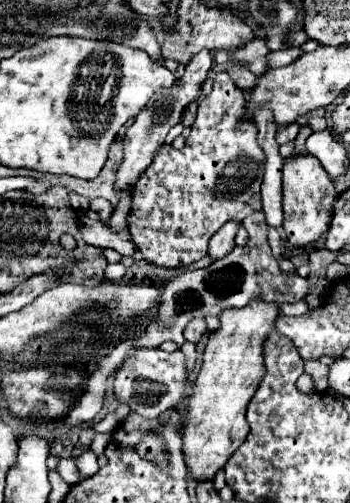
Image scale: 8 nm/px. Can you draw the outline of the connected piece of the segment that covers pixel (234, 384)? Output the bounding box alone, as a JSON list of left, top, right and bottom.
[181,301,279,481]

